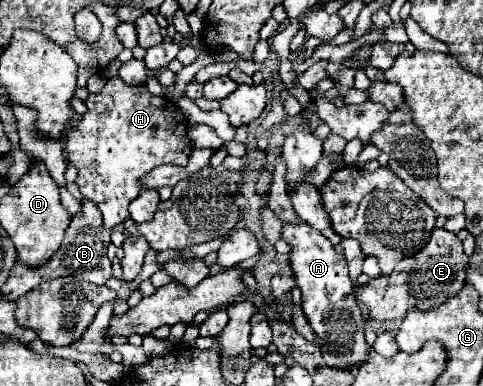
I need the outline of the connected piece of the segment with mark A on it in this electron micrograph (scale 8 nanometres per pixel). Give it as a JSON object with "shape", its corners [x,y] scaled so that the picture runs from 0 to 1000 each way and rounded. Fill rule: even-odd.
{"shape":[[[588,580],[584,617],[605,637],[600,653],[600,694],[609,699],[613,736],[625,751],[625,803],[638,824],[650,865],[658,870],[658,896],[671,912],[708,922],[716,943],[704,943],[704,959],[733,959],[733,948],[745,948],[758,938],[762,917],[770,912],[770,896],[754,876],[754,839],[749,803],[737,782],[733,741],[720,715],[716,674],[696,658],[687,627],[667,611],[667,601],[642,591],[638,580]]]}

